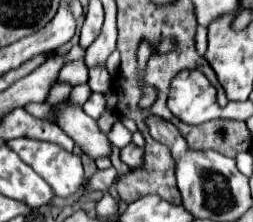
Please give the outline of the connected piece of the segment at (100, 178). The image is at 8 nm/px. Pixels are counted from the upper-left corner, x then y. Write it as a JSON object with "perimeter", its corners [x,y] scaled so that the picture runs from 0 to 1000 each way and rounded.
{"perimeter":[[[419,757],[419,766],[387,766],[364,802],[356,802],[356,847],[364,856],[403,856],[427,865],[427,838],[458,811],[458,766],[451,757]]]}

